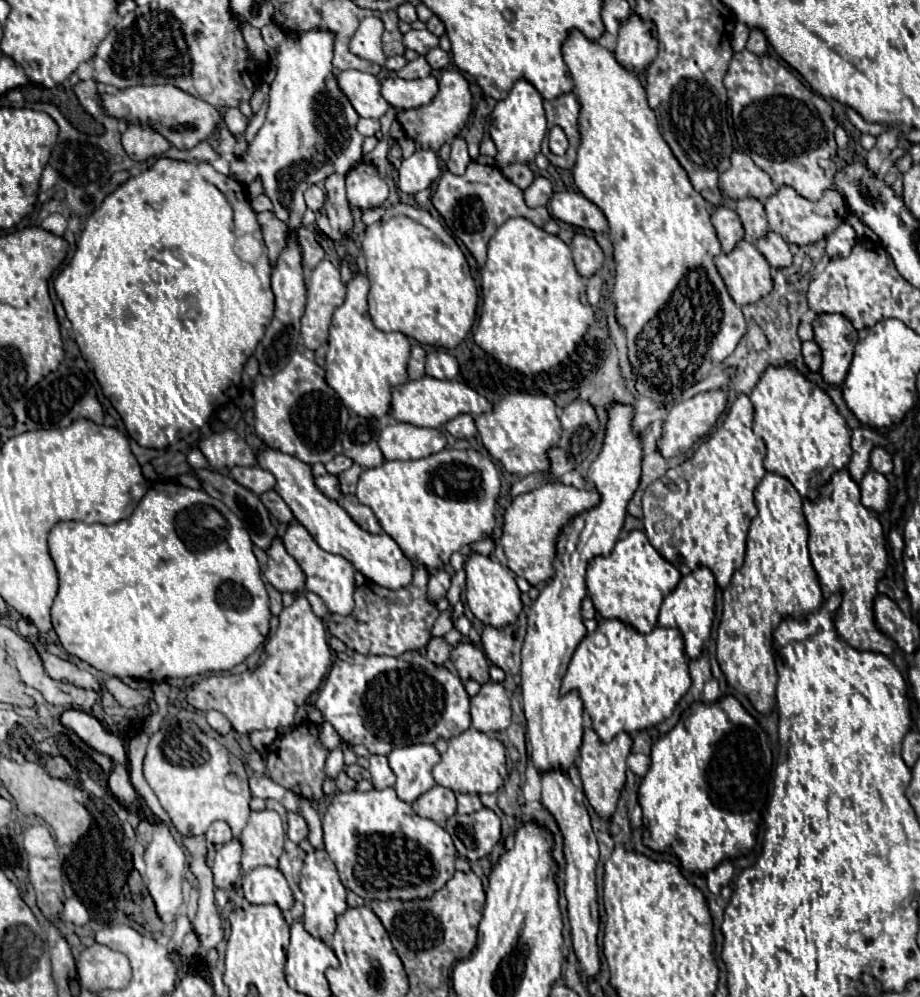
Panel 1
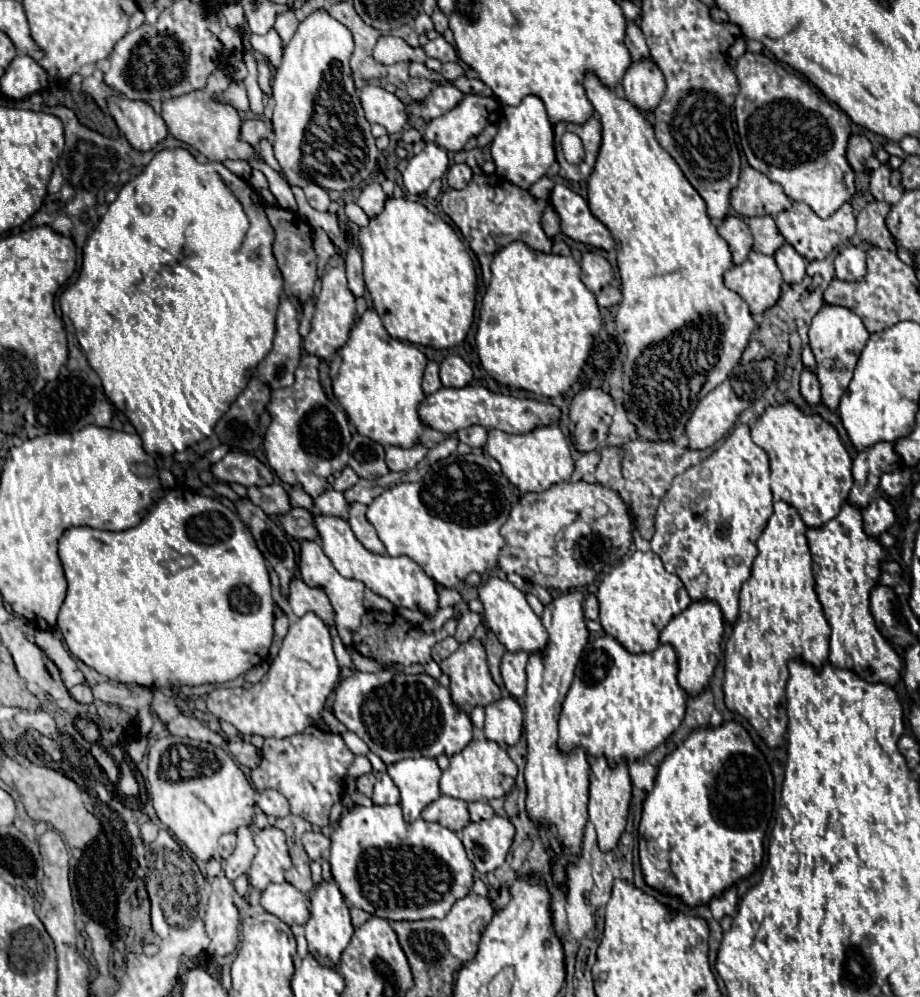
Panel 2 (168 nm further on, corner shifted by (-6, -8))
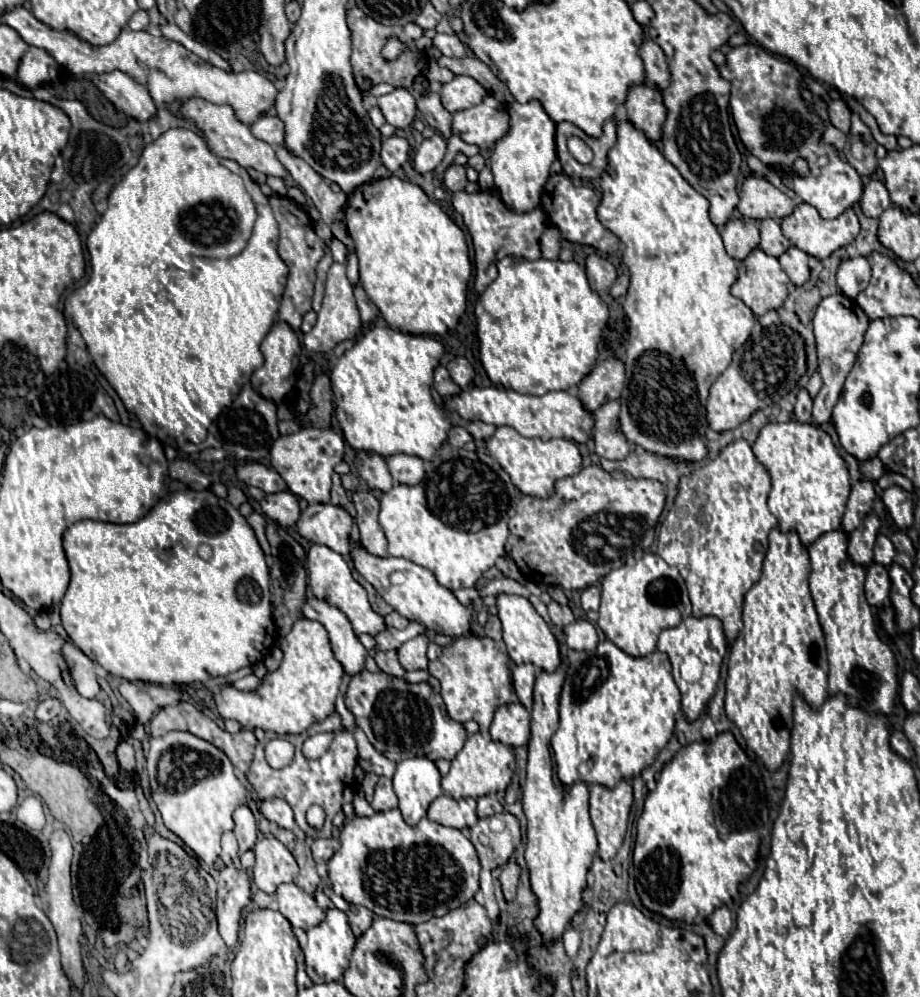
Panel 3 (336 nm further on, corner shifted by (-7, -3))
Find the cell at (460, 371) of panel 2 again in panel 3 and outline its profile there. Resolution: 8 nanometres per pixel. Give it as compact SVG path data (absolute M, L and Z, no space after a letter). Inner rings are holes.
M455 357L447 363L447 369L449 369L449 375L453 379L455 385L459 385L461 389L467 389L473 381L473 367L471 363L465 359L465 357Z

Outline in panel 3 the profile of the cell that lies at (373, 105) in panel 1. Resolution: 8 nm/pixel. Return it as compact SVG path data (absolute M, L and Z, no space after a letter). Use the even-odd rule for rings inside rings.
M395 89L387 95L377 97L377 107L381 109L387 123L399 129L411 127L415 119L415 111L417 111L415 99L407 89Z

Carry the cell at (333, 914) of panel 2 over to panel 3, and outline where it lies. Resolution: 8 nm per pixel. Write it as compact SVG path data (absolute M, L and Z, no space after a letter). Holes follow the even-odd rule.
M333 907L333 909L327 909L325 911L325 919L311 927L306 931L307 933L307 945L302 948L305 961L307 961L307 969L309 973L315 973L319 975L323 981L337 981L341 979L345 967L349 965L349 955L351 955L351 949L355 945L355 935L351 931L351 925L349 925L349 919L347 919L347 913Z

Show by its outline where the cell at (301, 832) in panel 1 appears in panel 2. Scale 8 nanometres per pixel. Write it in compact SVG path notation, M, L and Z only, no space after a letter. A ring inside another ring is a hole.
M312 830L312 832L306 832L302 836L302 844L308 852L308 856L312 860L322 860L322 856L330 850L330 838L326 838L322 832L318 830Z

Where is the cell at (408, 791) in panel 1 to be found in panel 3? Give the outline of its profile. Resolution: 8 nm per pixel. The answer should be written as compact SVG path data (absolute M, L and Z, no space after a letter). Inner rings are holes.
M409 757L397 763L397 771L393 775L393 789L399 797L399 809L407 825L417 825L419 819L425 817L429 805L443 793L439 781L441 781L441 773L437 765L427 757Z

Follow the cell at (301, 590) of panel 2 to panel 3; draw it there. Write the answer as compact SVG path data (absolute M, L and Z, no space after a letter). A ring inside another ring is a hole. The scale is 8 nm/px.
M307 595L301 611L307 619L315 619L325 625L333 653L337 661L343 665L345 673L355 675L365 667L367 651L355 637L351 623L347 615L343 615L343 611L339 611L335 605L327 603L325 599L317 599L313 595Z

